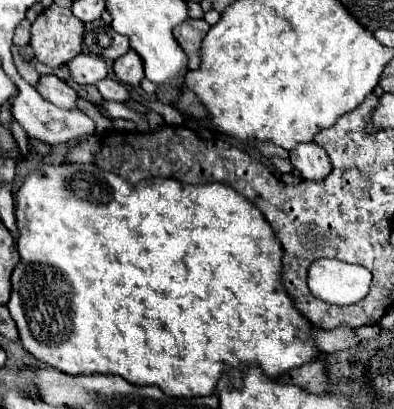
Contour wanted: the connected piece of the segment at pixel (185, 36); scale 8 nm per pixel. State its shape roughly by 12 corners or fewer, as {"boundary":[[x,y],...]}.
{"boundary":[[206,20],[182,22],[172,30],[188,54],[190,70],[200,66],[200,44]]}

